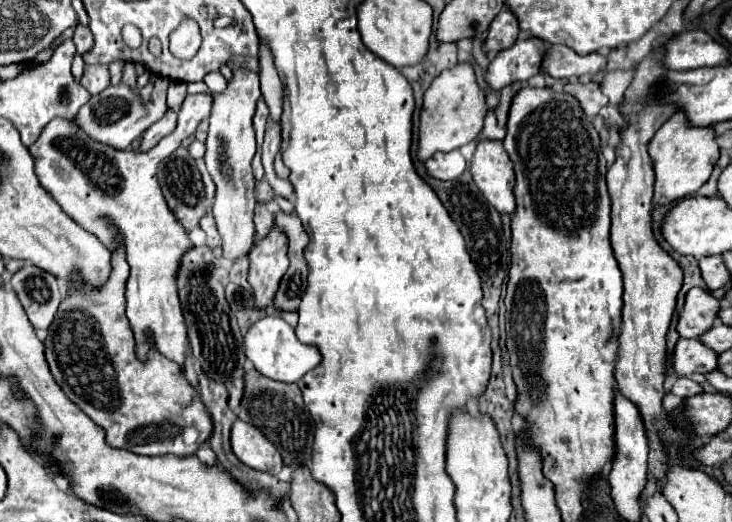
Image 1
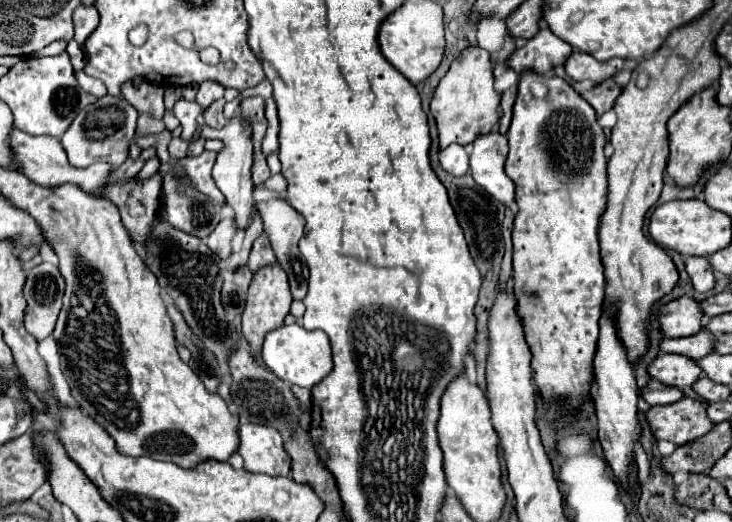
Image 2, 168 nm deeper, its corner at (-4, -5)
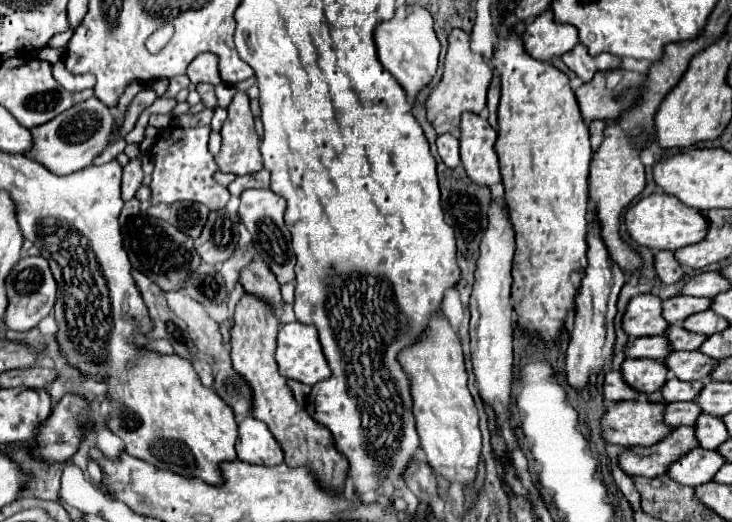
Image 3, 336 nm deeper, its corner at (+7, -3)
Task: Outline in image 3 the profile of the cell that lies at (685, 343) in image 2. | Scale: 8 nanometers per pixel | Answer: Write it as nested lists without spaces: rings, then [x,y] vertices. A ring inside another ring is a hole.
[[[644,336],[630,340],[624,348],[626,358],[652,358],[652,360],[664,360],[668,356],[670,346],[662,336]]]

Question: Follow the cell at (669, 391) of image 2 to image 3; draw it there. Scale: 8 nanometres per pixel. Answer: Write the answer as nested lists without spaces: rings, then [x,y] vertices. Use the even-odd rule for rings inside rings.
[[[608,372],[604,376],[604,398],[610,402],[620,402],[620,400],[634,400],[640,394],[632,390],[624,380],[620,372]]]

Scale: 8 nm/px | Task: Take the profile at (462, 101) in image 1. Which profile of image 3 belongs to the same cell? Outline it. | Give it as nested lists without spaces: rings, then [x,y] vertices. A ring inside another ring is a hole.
[[[452,30],[448,40],[448,52],[444,60],[444,74],[440,84],[432,90],[428,102],[426,102],[426,114],[430,124],[434,126],[436,134],[452,132],[460,124],[460,114],[464,110],[470,110],[478,114],[486,106],[486,90],[492,80],[492,68],[484,62],[480,54],[474,54],[470,50],[470,36],[464,30]]]

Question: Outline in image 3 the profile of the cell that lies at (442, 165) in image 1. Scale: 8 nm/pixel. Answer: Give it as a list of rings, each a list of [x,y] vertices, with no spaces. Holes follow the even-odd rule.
[[[440,134],[436,140],[438,146],[438,154],[442,158],[442,162],[448,168],[454,168],[460,164],[460,154],[458,154],[458,138],[454,134]]]

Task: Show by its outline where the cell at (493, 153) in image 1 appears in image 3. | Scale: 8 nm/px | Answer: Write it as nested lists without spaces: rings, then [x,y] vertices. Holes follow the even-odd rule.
[[[462,114],[460,156],[468,178],[476,184],[494,186],[500,182],[500,166],[494,152],[496,136],[496,130],[480,114]]]

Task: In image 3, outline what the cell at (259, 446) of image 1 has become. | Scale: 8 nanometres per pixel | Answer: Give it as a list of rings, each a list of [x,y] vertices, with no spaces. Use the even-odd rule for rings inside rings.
[[[246,418],[238,426],[236,442],[238,460],[262,466],[276,466],[284,462],[284,452],[276,438],[270,434],[268,426],[256,418]]]

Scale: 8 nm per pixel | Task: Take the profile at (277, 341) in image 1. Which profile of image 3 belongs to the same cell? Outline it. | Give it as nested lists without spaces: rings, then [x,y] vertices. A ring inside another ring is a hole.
[[[290,322],[280,328],[276,362],[282,376],[308,386],[330,378],[330,368],[318,340],[318,330],[310,324]]]

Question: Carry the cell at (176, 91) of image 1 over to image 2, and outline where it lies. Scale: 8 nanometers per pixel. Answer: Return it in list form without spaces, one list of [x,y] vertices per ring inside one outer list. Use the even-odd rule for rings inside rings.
[[[181,98],[181,100],[175,102],[173,114],[177,116],[177,120],[179,120],[181,126],[183,126],[183,134],[181,134],[181,136],[183,136],[185,140],[189,140],[189,138],[193,136],[193,132],[195,132],[195,128],[197,128],[199,112],[201,112],[201,108],[199,108],[197,102],[189,102],[189,100],[185,100],[185,98]]]

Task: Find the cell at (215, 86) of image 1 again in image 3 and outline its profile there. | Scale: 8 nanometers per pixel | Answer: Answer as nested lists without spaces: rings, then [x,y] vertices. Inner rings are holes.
[[[218,84],[216,86],[216,98],[218,98],[218,106],[220,108],[226,108],[232,100],[232,96],[236,94],[236,86],[228,86],[228,84]]]

